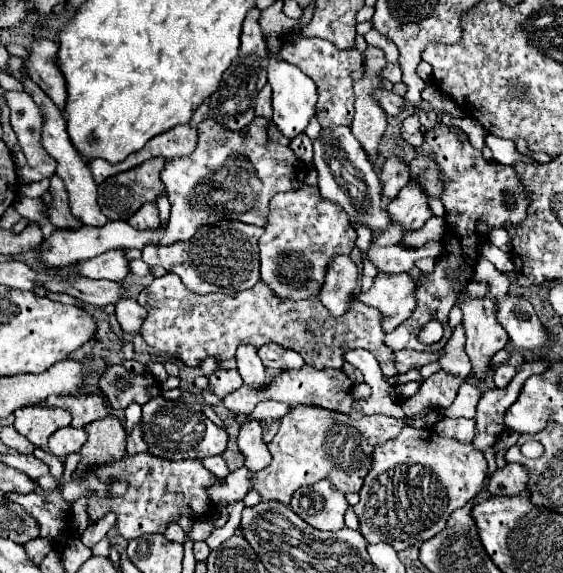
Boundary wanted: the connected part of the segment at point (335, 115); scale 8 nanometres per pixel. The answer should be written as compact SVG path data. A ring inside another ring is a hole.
M294 35L284 37L280 59L296 65L302 73L314 79L318 87L318 100L315 117L324 129L334 129L340 125L352 125L354 117L354 93L350 73L362 65L362 57L356 49L338 51L330 41L324 39L300 39Z

